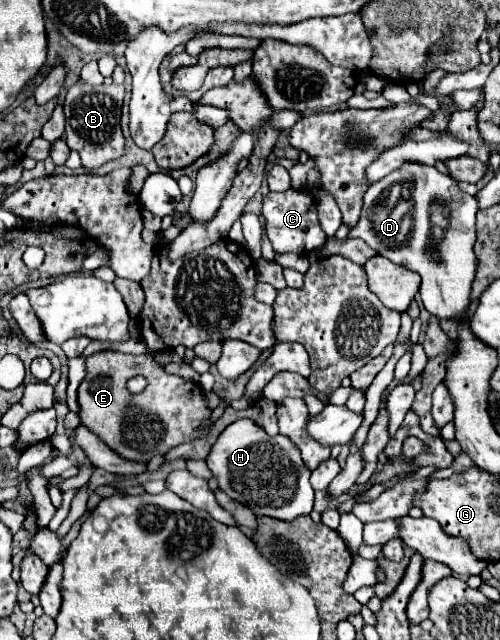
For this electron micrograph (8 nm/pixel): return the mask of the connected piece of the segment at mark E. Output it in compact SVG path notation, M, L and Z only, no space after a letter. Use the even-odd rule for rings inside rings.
M117 351L93 353L91 357L87 357L87 375L79 385L79 407L81 407L81 423L129 461L151 461L151 453L167 453L179 443L199 437L201 435L197 431L199 425L211 415L197 383L169 375L163 369L163 365L157 363L151 355L127 355ZM137 375L143 375L147 379L147 385L139 395L133 395L127 389L127 381Z

